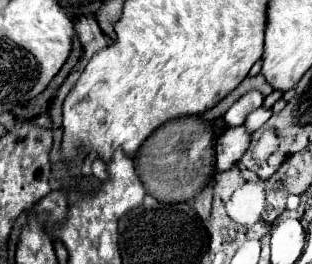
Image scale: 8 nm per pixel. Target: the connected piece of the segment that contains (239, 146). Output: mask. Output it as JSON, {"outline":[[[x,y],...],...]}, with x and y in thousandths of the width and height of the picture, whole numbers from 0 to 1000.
{"outline":[[[782,477],[731,485],[692,538],[692,644],[737,644],[788,576],[801,545],[801,508]]]}

